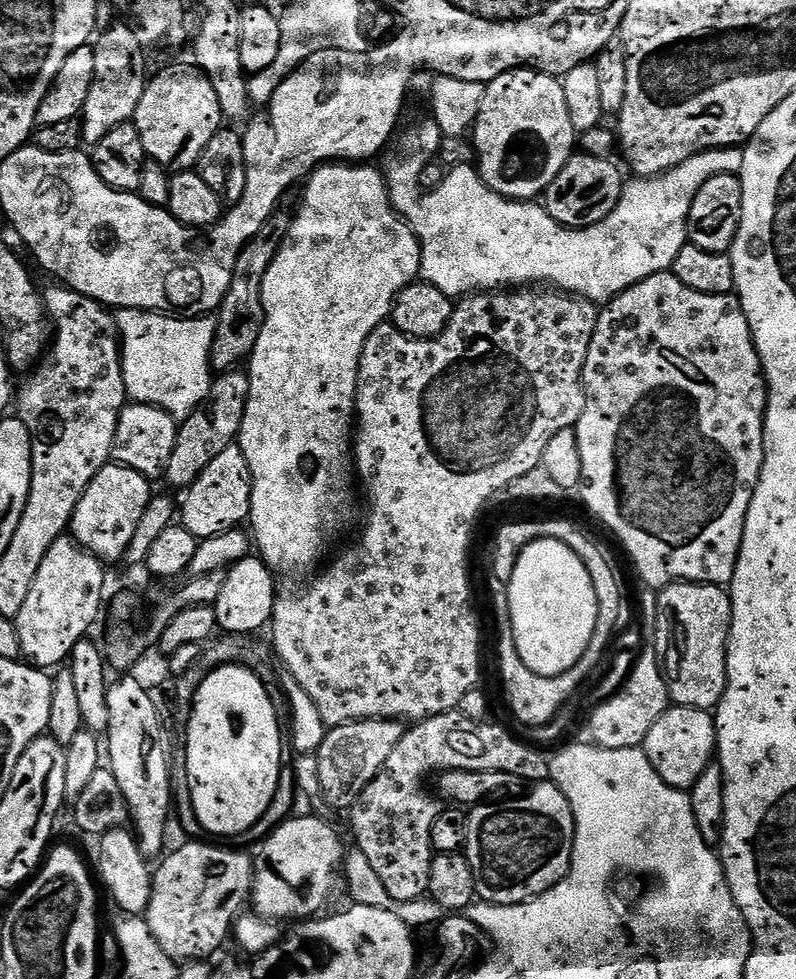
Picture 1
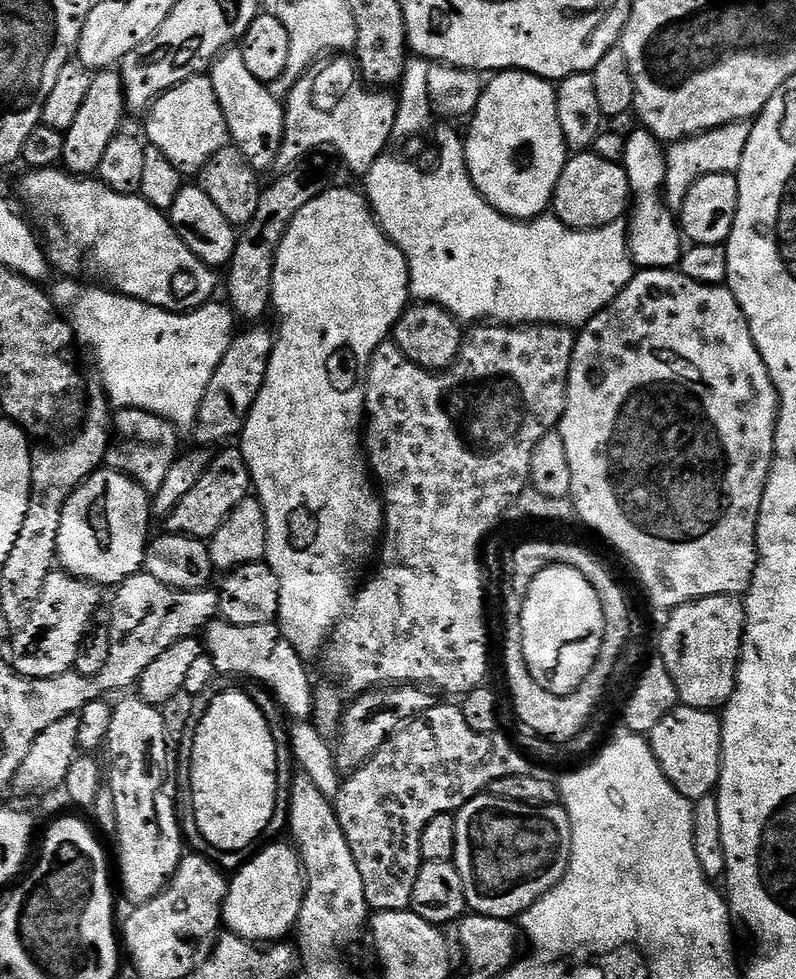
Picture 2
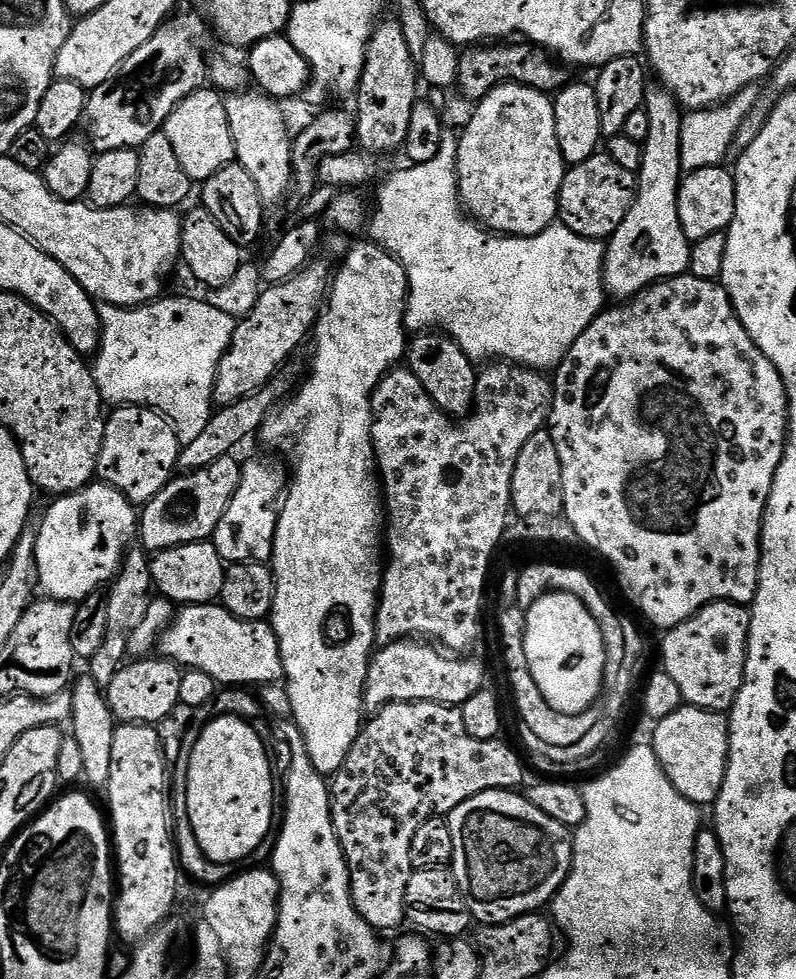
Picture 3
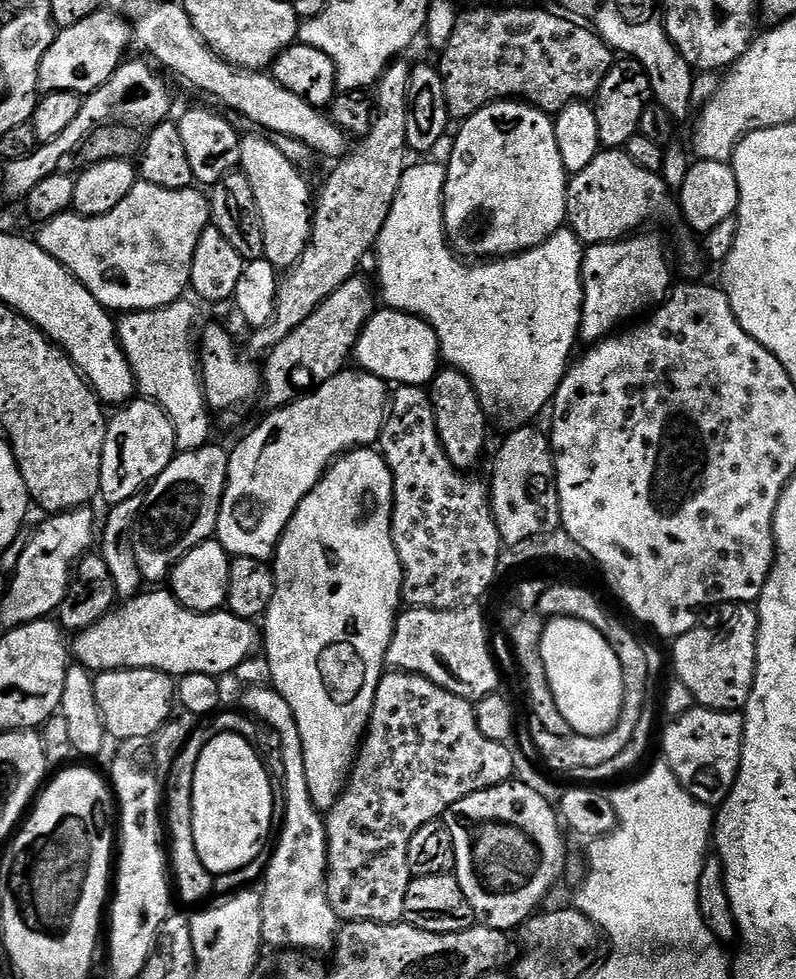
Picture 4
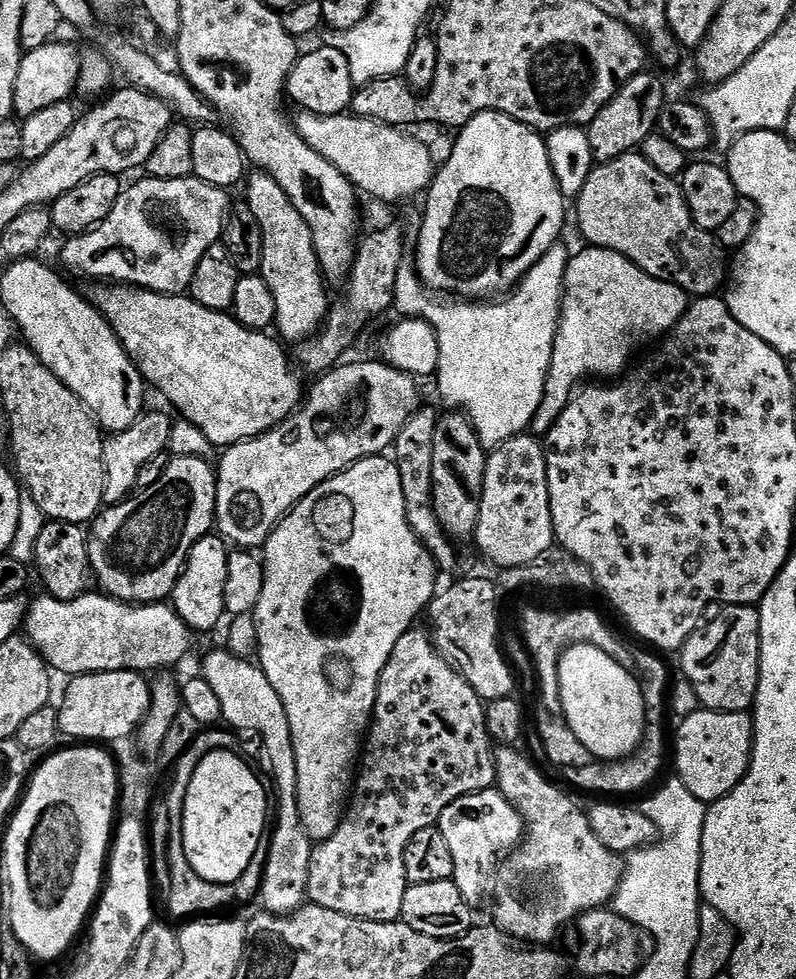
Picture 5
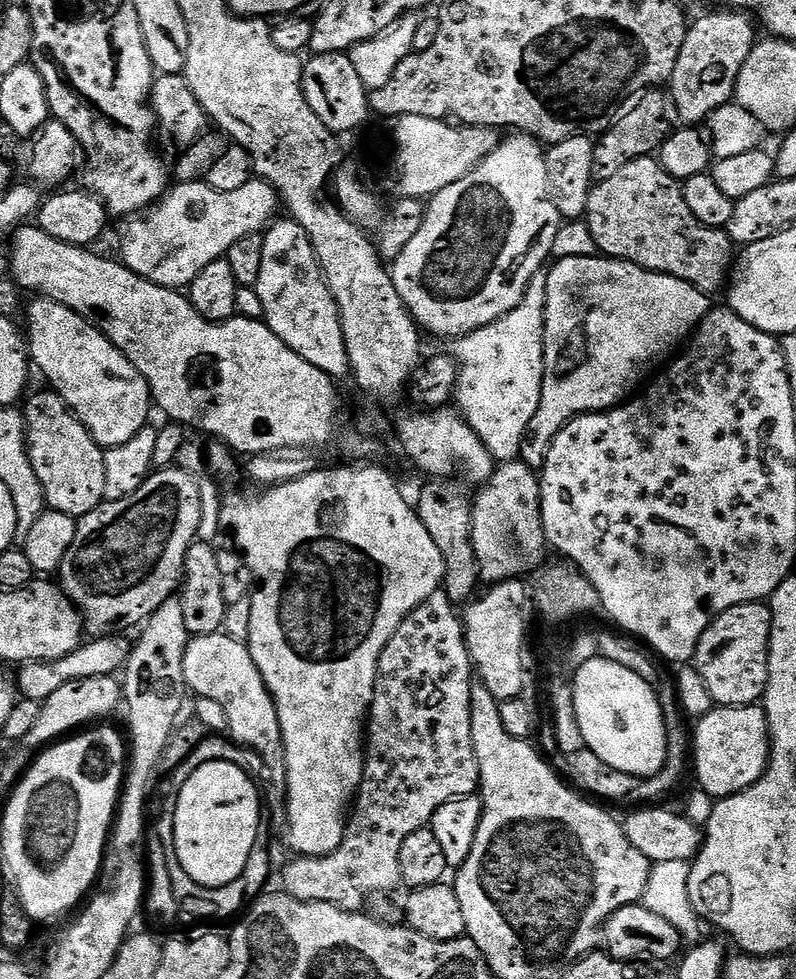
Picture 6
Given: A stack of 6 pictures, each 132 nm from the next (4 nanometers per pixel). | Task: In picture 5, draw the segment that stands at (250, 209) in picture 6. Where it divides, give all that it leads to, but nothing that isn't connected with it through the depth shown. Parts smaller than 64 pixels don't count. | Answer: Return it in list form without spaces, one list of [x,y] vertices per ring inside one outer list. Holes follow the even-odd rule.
[[[193,175],[173,180],[143,179],[121,191],[114,210],[97,228],[83,236],[67,237],[60,256],[66,267],[89,276],[92,282],[183,293],[192,283],[202,254],[221,243],[230,207],[229,193]]]

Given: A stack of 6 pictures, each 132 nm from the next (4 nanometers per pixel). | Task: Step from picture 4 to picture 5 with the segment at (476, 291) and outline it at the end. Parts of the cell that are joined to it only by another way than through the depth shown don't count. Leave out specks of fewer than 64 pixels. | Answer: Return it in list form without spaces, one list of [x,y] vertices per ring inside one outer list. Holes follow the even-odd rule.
[[[564,242],[556,243],[553,248],[546,250],[546,254],[542,254],[542,258],[538,258],[536,265],[520,279],[520,283],[516,285],[511,294],[505,295],[495,302],[461,302],[456,298],[441,298],[425,288],[424,283],[417,276],[415,267],[411,263],[405,262],[398,270],[398,282],[394,286],[394,294],[392,295],[395,311],[400,311],[399,315],[409,320],[424,320],[436,331],[436,337],[438,338],[438,366],[436,367],[434,377],[436,388],[440,391],[441,398],[448,403],[447,407],[449,409],[459,410],[468,417],[485,450],[500,448],[502,442],[527,433],[532,427],[534,414],[538,414],[538,406],[542,402],[542,394],[546,390],[546,378],[548,377],[550,362],[554,354],[554,338],[560,325],[560,304],[564,300],[564,279],[566,278],[566,266],[569,259],[570,251],[568,252]]]

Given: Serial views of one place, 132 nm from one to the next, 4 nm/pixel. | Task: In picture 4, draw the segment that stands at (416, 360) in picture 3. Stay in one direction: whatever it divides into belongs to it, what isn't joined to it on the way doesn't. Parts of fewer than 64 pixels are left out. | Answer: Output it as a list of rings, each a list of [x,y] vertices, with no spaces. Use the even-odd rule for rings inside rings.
[[[451,366],[441,367],[430,382],[430,399],[434,410],[434,422],[438,438],[444,447],[446,458],[458,469],[469,470],[480,460],[488,444],[488,420],[480,395],[474,390],[470,378]]]

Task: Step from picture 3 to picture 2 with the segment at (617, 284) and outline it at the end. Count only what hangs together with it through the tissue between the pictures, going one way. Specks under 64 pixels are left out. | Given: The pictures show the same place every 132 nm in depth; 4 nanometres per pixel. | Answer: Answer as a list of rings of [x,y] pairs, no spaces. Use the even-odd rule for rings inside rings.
[[[637,130],[624,142],[623,166],[628,175],[631,204],[628,229],[628,253],[632,256],[633,265],[637,269],[670,268],[675,269],[680,262],[682,251],[682,233],[678,220],[670,211],[665,197],[662,195],[666,174],[668,173],[668,157],[661,141],[655,140],[650,133]]]

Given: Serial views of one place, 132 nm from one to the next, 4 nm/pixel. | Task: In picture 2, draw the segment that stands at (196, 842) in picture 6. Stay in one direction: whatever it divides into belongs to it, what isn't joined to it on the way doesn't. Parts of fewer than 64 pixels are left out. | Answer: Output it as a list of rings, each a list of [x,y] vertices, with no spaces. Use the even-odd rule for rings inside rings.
[[[247,691],[224,692],[221,696],[213,695],[206,714],[196,725],[196,737],[193,740],[192,748],[192,809],[198,822],[198,830],[202,834],[202,838],[206,838],[210,847],[223,852],[240,854],[243,853],[243,848],[250,847],[267,830],[268,823],[276,816],[276,756],[278,756],[278,749],[274,746],[274,734],[270,734],[270,726],[266,722],[266,718],[262,718],[262,710],[258,710],[255,702],[248,697]]]

